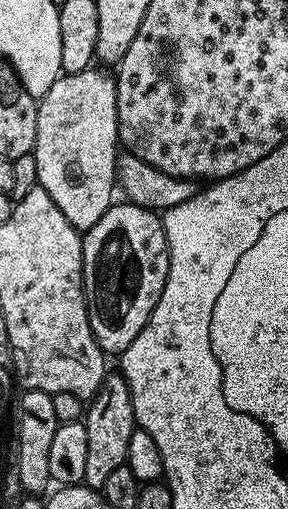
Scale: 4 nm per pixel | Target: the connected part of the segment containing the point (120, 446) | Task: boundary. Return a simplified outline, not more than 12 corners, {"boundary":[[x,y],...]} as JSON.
{"boundary":[[106,372],[84,410],[84,484],[101,491],[125,464],[131,391]]}

